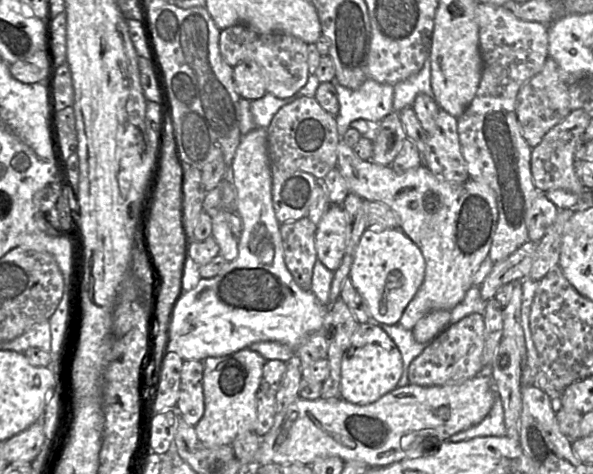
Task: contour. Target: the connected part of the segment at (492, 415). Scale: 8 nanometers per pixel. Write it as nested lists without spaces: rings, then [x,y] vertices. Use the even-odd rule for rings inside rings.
[[[494,384],[495,401],[488,415],[477,425],[458,432],[447,439],[452,443],[467,441],[476,437],[504,437],[506,436],[506,427],[504,421],[504,409],[501,396]]]

